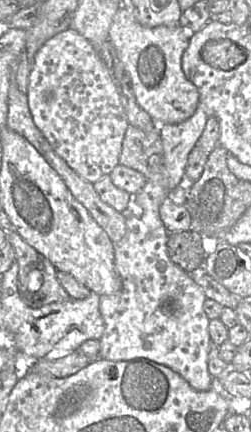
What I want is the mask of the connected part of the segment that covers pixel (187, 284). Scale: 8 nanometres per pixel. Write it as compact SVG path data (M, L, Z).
M197 107L195 113L191 117L189 117L188 119L182 121L181 123L177 123L177 124L161 124L161 126L159 126L158 129L159 129L161 140L162 140L162 144L163 144L163 154L164 154L163 174L161 174L162 175L162 179L146 180L146 183L145 183L144 187L141 189L141 191L138 192L135 195L131 195L133 199L137 200L138 194L141 193L141 200L139 200L139 203L140 203L141 207L143 208L143 214L140 217L135 217L135 216L132 216L132 215L126 216L125 217L125 219L126 219L126 227L127 227L126 234L120 241L114 243L115 267L116 267L116 271L117 271L117 273L118 273L118 275L119 275L119 277L121 279L122 287L121 287L121 290L119 292L115 293L115 294L100 296L100 303L99 303L99 310L100 310L101 316L102 316L103 321L104 321L104 326L105 326L103 334L102 334L101 338L99 339L100 351L99 351L98 357L100 359L106 359L106 360L111 360L111 361L130 361L130 360L133 360L133 359L148 359L148 360L154 361L156 363L159 363L159 364L162 364L162 365L165 365L165 366L171 368L172 370L174 370L175 372L180 374L190 384L190 386L193 389L197 390L197 391L209 390L209 389L212 388L212 383L214 382L214 380L219 380L219 379L214 379L211 376L211 374L209 373L209 370L208 370L209 353L210 353L212 347L214 347L214 345L213 345L213 343L211 341L210 334L209 334L209 329L208 329L210 319L207 317L206 313L203 310L203 304L204 304L204 302L205 302L207 297L205 296L203 290L193 280L191 274L185 272L184 270L182 270L180 267L178 267L175 263L173 263L171 261L171 259L169 257L169 254L168 254L168 248L167 248L167 241L168 241L168 236L169 236L170 233L167 231L167 229L165 228L165 226L164 226L164 224L163 224L163 222L161 220L161 217L160 217L160 214L159 214L159 208L160 208L160 205L161 205L163 199L167 197L169 191L171 189L175 188L181 182L183 182L183 180L185 178L185 168L186 168L186 164L187 164L188 155L193 150L193 148L196 146L196 143L197 143L198 139L200 138L201 134L204 131L204 128L205 128L205 125L206 125L206 123L208 121L208 118L209 118L209 116L206 114L206 112L201 107Z

